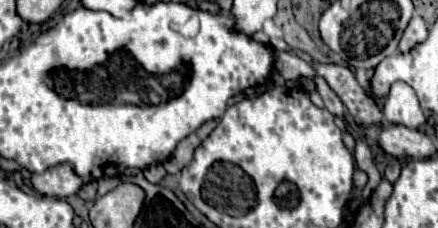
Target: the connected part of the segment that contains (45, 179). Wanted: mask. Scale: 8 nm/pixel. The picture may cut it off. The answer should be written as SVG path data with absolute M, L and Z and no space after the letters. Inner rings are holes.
M54 166L44 174L32 174L32 186L44 196L68 198L80 190L82 180L72 174L70 166Z

